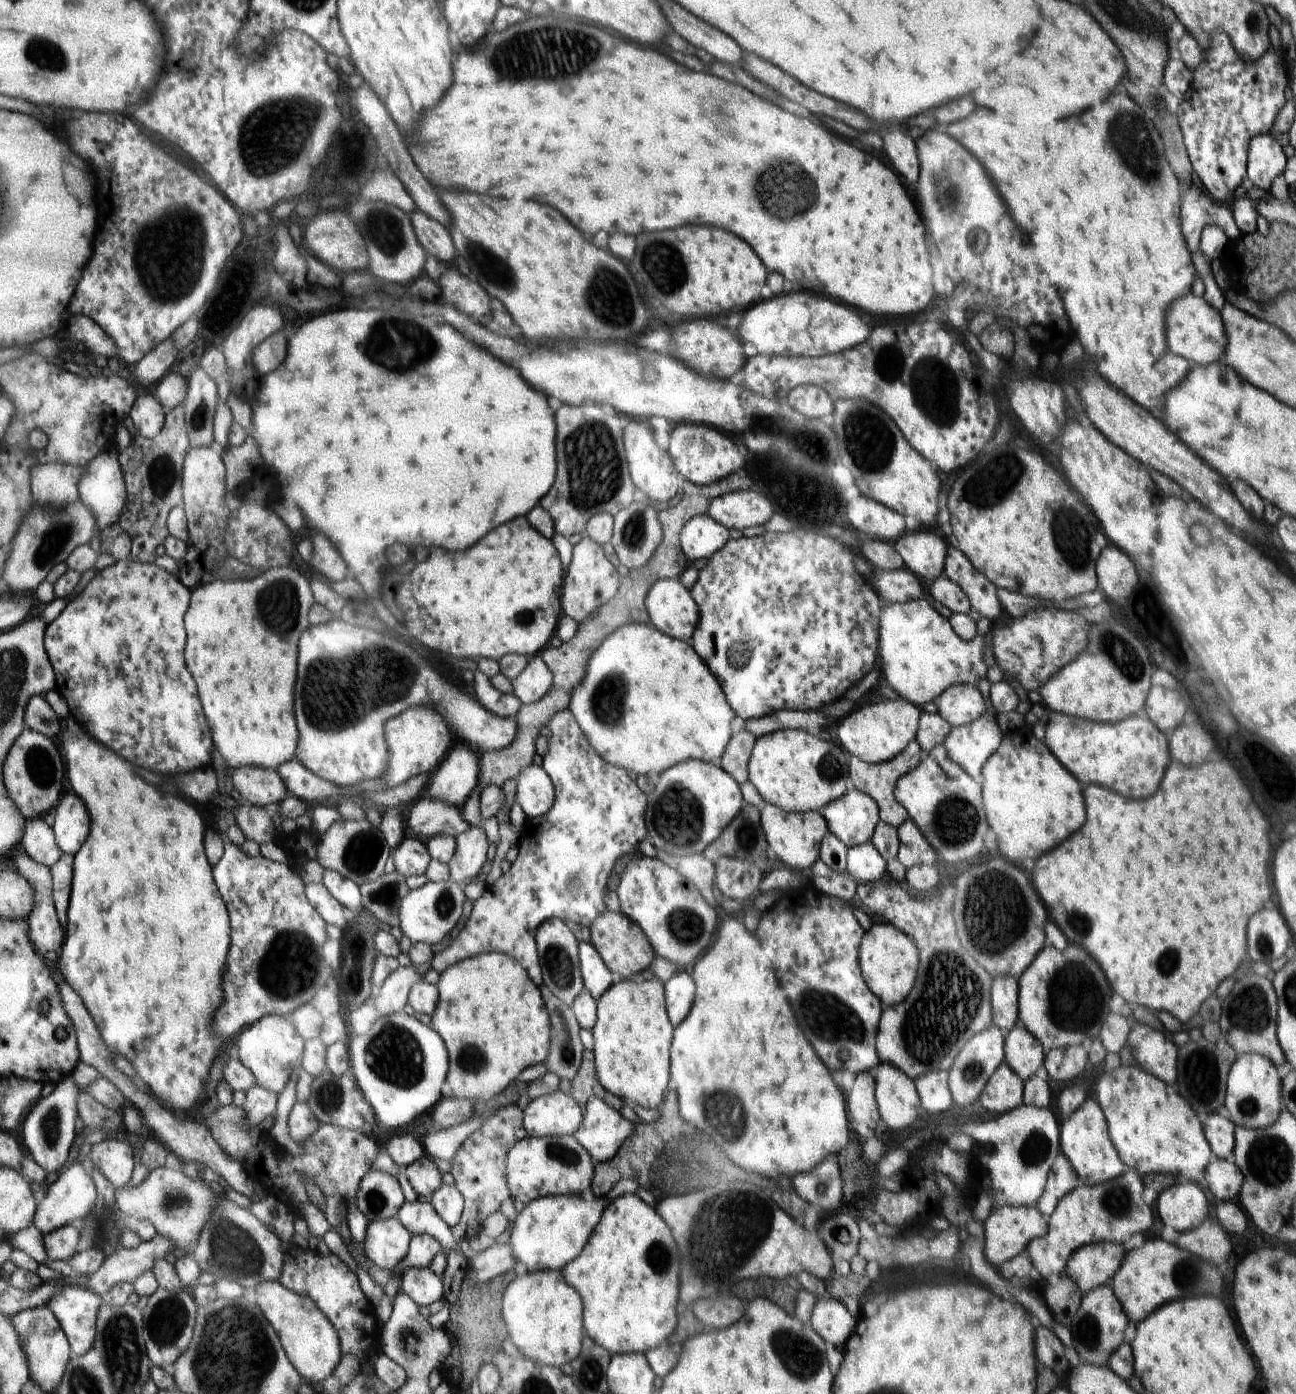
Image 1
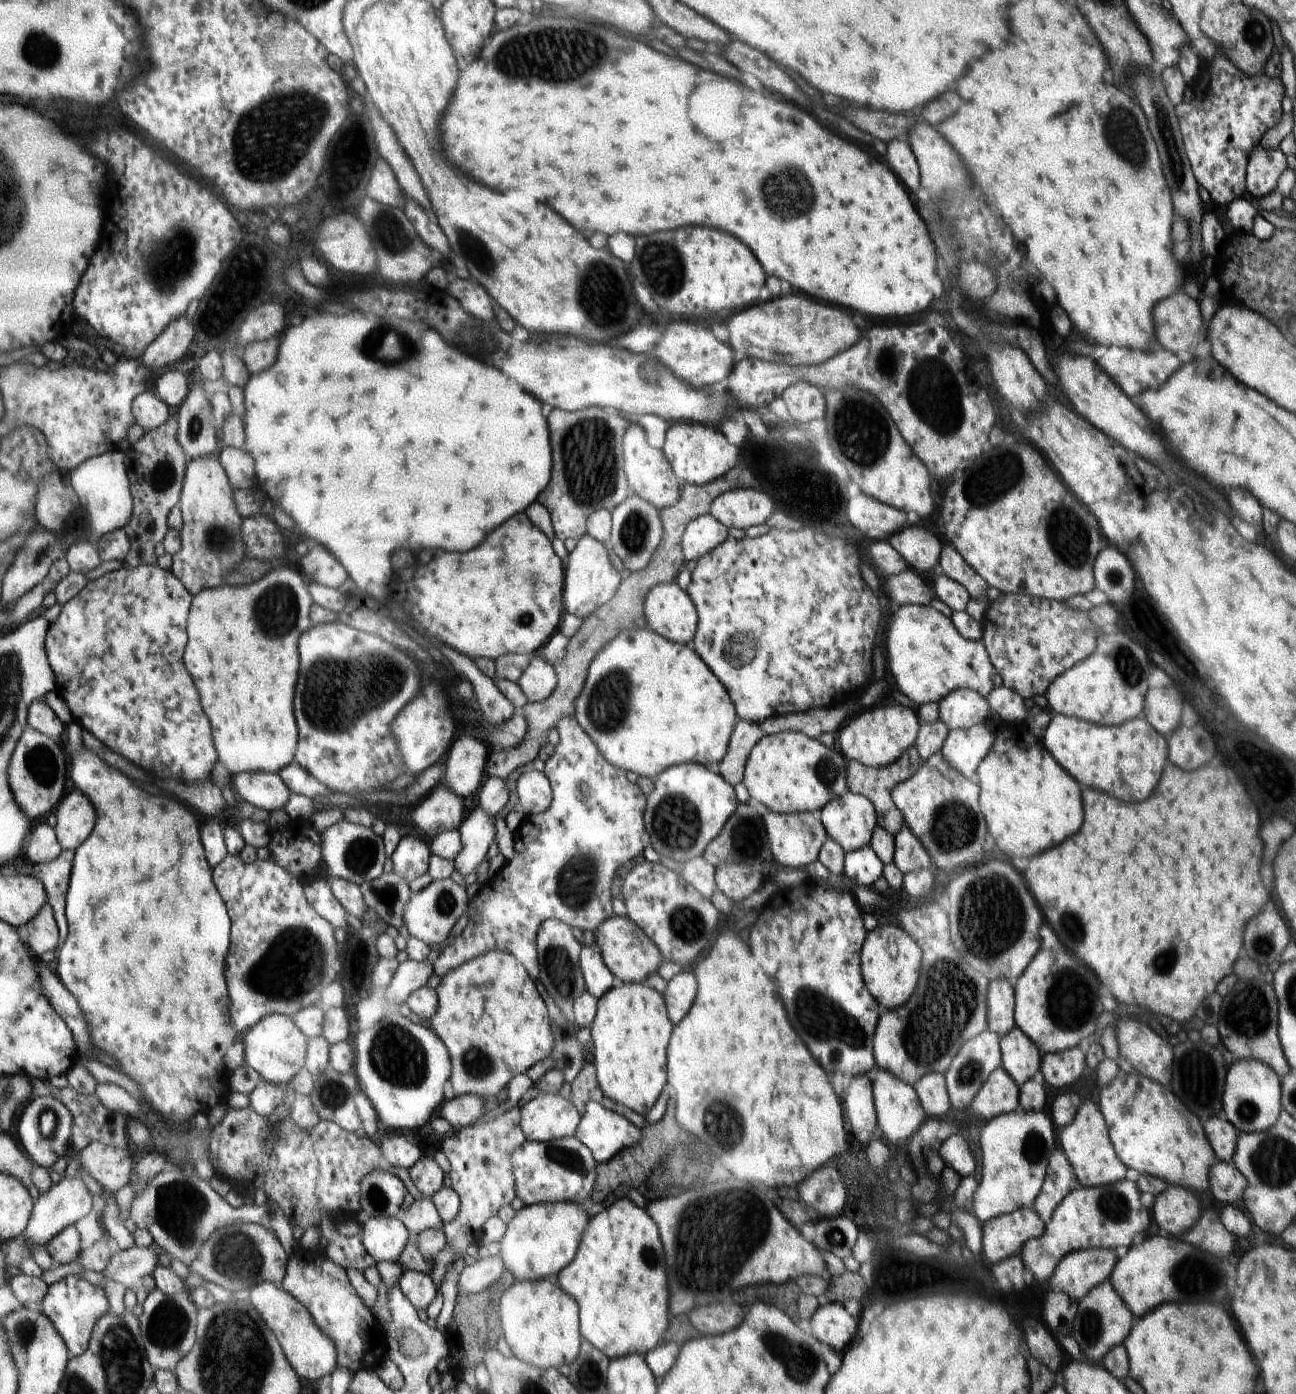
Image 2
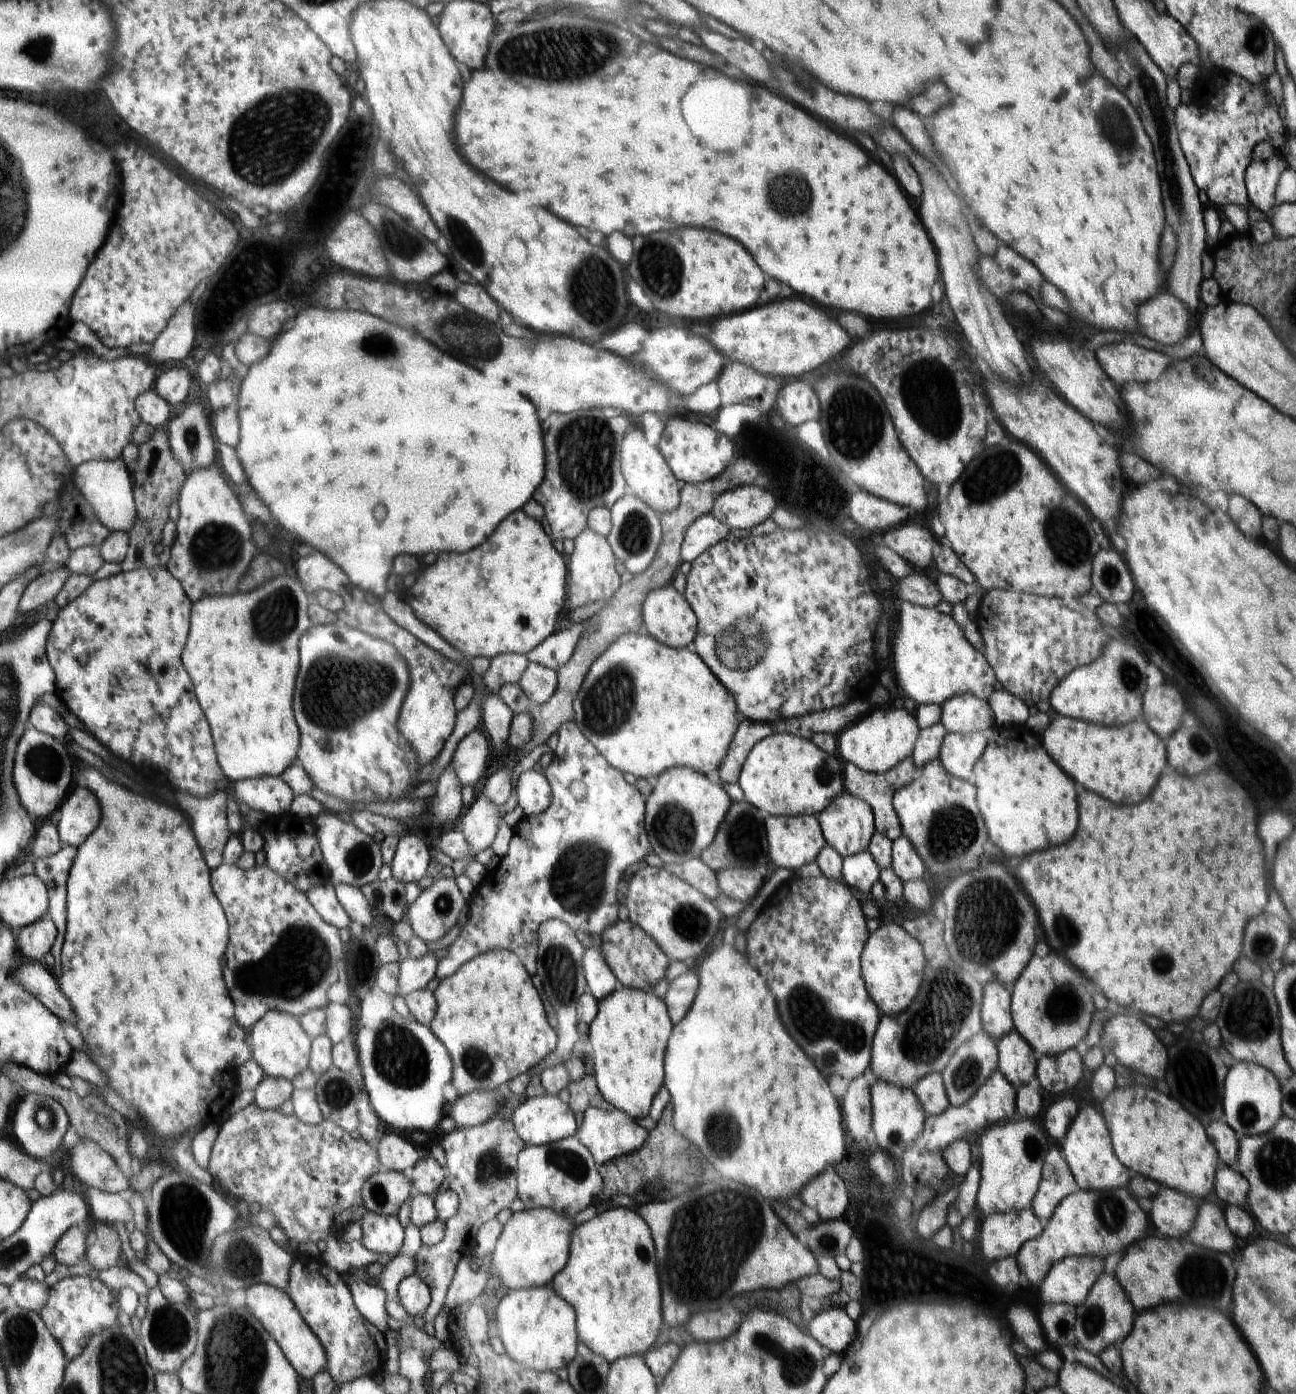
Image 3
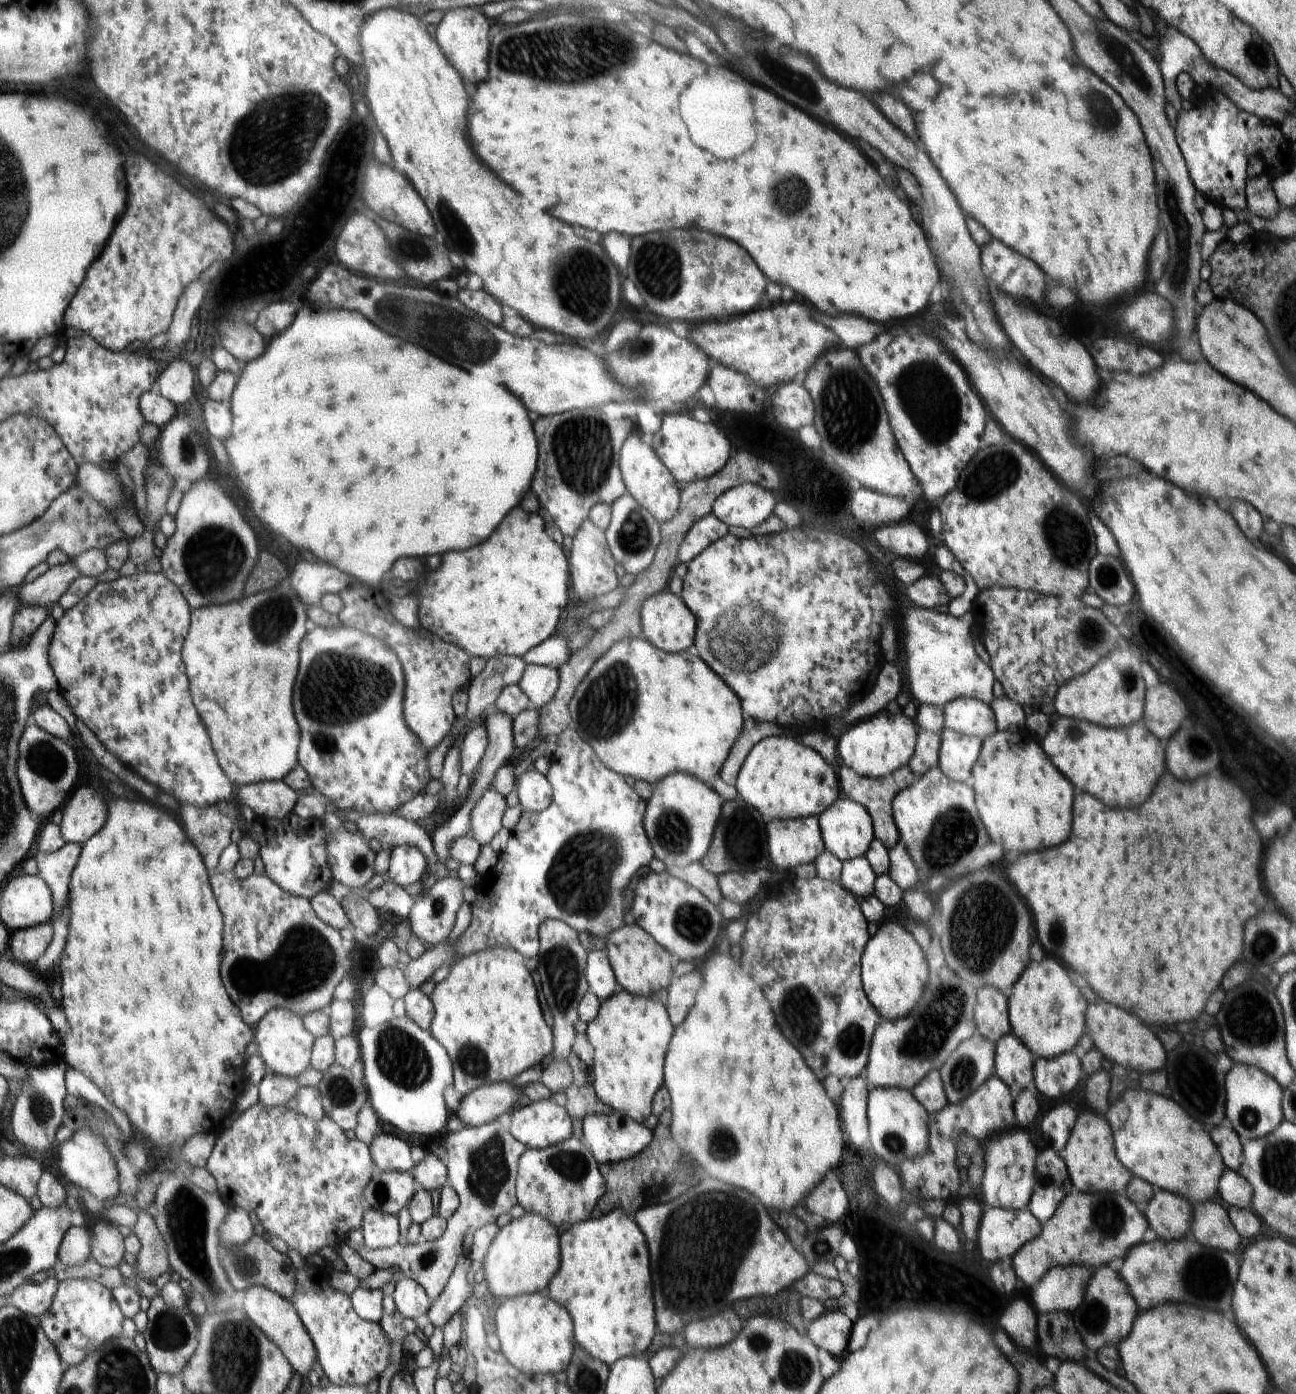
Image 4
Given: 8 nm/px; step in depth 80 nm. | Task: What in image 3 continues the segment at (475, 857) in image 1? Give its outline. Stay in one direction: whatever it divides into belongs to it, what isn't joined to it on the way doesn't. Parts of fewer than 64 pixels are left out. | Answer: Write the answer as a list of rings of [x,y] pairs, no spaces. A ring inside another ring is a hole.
[[[484,795],[468,799],[467,808],[461,817],[460,830],[471,846],[471,856],[453,862],[455,876],[464,874],[466,865],[473,860],[475,854],[492,844],[502,817],[498,805]]]

